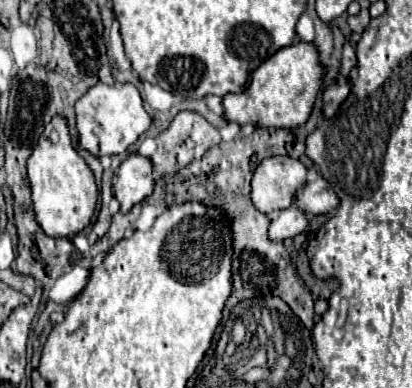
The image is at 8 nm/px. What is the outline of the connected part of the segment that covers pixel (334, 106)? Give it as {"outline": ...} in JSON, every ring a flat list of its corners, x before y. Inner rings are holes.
{"outline":[[337,83,325,89,323,93,323,113,327,117,333,117,337,113,337,109,341,107,341,103,345,101,345,97,349,97,351,89,347,83]]}

